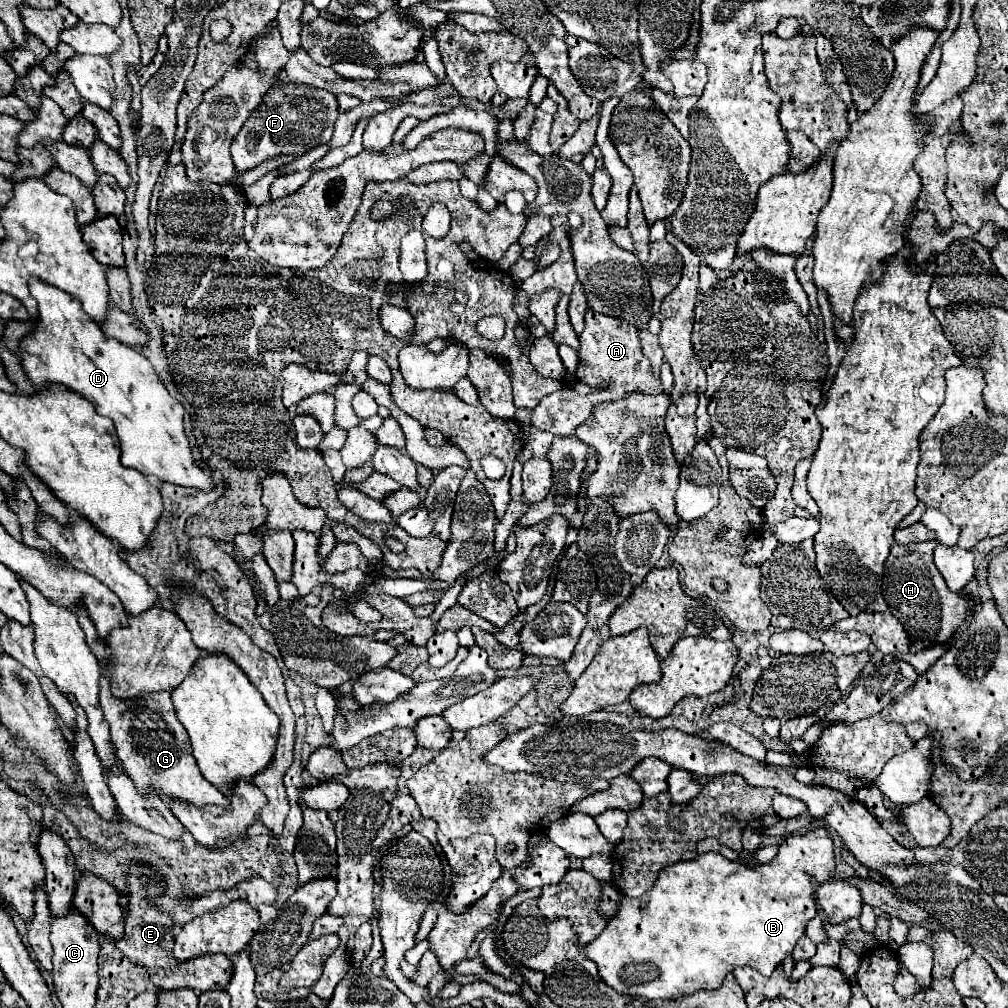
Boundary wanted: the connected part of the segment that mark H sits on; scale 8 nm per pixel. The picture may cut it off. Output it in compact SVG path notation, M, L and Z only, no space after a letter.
M938 540L932 542L918 542L910 546L892 544L892 550L884 562L884 584L882 584L882 596L894 616L906 624L906 632L910 632L912 648L910 652L920 652L926 648L932 648L934 644L944 644L958 632L964 624L964 620L974 612L970 608L968 598L962 596L962 592L950 592L940 576L940 572L934 568L932 562L932 550L936 548Z

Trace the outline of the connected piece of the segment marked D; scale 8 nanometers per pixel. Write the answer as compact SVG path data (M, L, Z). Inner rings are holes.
M30 278L30 292L38 302L40 318L34 330L20 344L22 366L36 388L62 384L84 396L98 414L114 420L120 446L122 466L134 468L144 476L156 476L200 492L214 490L210 472L202 470L192 456L188 436L184 432L184 408L172 398L154 372L146 356L134 348L104 336L102 328L86 316L82 304L70 294L48 286L38 278Z

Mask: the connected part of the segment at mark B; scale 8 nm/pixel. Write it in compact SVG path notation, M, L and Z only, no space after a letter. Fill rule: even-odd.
M816 826L816 828L810 828L806 834L796 834L796 836L786 838L784 842L780 842L778 854L774 856L772 862L760 864L760 866L754 866L754 868L744 864L744 862L738 862L738 860L732 862L732 860L728 860L728 858L724 858L722 854L716 854L716 852L706 852L706 854L694 858L694 860L666 866L660 872L660 876L654 882L654 886L642 898L628 898L628 896L622 898L622 908L618 910L618 916L614 916L614 920L602 930L602 934L590 946L586 946L586 956L592 962L596 962L602 980L608 986L612 986L616 992L634 994L634 996L646 996L648 1000L656 1000L656 998L670 1000L670 998L676 998L676 996L694 994L698 990L716 990L722 984L722 980L726 978L726 974L730 974L738 966L750 966L750 968L756 968L758 972L762 972L764 976L770 976L774 972L774 968L778 964L782 964L782 960L786 956L792 954L798 938L806 930L808 920L812 920L816 916L816 888L818 888L818 884L824 884L824 882L832 880L834 868L836 868L834 842L832 842L832 836L830 836L828 828L824 828L824 826ZM810 878L814 878L816 884L812 884Z

